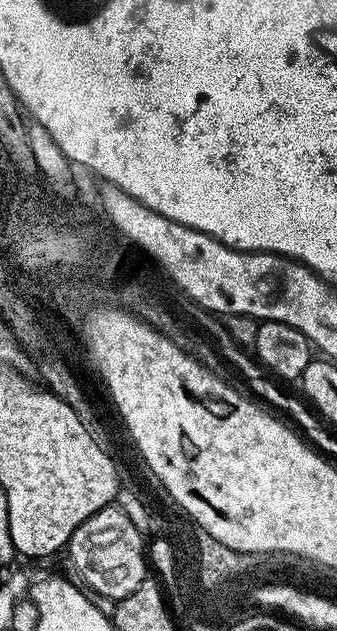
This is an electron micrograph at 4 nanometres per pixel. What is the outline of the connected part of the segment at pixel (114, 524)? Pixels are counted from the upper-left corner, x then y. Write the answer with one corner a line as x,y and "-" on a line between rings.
111,506
92,514
92,518
88,518
74,531
68,553
75,570
82,575
81,583
86,588
91,593
99,592
107,596
110,602
117,602
132,594
132,590
139,588
142,581
147,579
148,548
144,542
142,545
142,540
144,533
136,530
124,510

